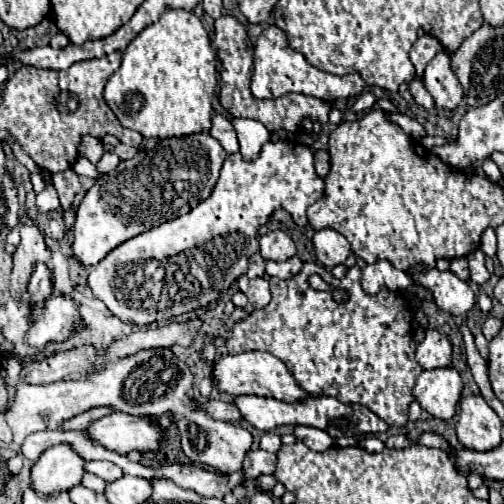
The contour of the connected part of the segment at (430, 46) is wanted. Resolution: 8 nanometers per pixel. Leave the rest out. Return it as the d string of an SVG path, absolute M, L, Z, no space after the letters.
M424 34L422 38L416 40L416 44L410 50L410 60L414 65L416 74L422 74L422 70L428 66L428 63L438 52L442 50L440 40L436 40L430 34Z

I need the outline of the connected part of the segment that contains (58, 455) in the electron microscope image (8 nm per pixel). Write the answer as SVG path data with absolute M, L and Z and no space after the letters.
M58 444L44 450L44 454L40 454L38 462L30 468L30 482L38 496L58 496L60 492L78 486L82 474L84 474L84 460L70 446Z

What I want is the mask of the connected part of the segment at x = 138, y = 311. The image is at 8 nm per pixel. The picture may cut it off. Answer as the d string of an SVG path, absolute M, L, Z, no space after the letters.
M282 140L266 142L260 150L260 156L250 162L244 160L240 152L230 154L222 166L212 194L204 202L200 202L188 214L146 230L144 234L122 242L116 246L116 250L110 250L88 274L88 284L96 298L100 298L122 322L146 326L194 312L214 300L220 300L220 294L226 294L230 284L246 272L248 258L258 252L258 228L264 226L278 208L284 208L298 226L306 226L308 206L312 206L322 196L324 180L316 174L312 150L304 144Z

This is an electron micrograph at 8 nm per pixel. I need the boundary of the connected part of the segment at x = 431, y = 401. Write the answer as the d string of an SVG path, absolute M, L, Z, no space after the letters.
M452 366L422 370L416 378L414 396L428 414L450 420L456 414L456 406L462 396L462 378Z

